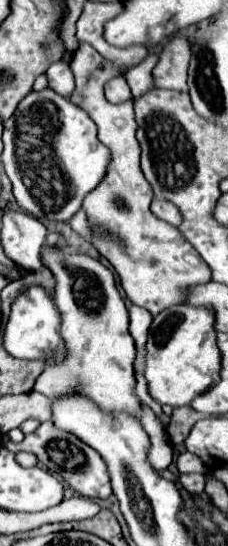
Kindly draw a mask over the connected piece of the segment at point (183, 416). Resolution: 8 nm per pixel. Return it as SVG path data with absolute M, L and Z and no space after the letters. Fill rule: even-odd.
M189 406L175 408L173 414L171 414L171 422L169 422L169 426L167 426L167 434L169 434L171 442L173 442L175 446L181 444L181 442L187 438L189 430L193 428L193 424L195 424L197 420L201 420L201 418L203 418L203 416L201 416L199 412L193 412L193 408L189 408Z

